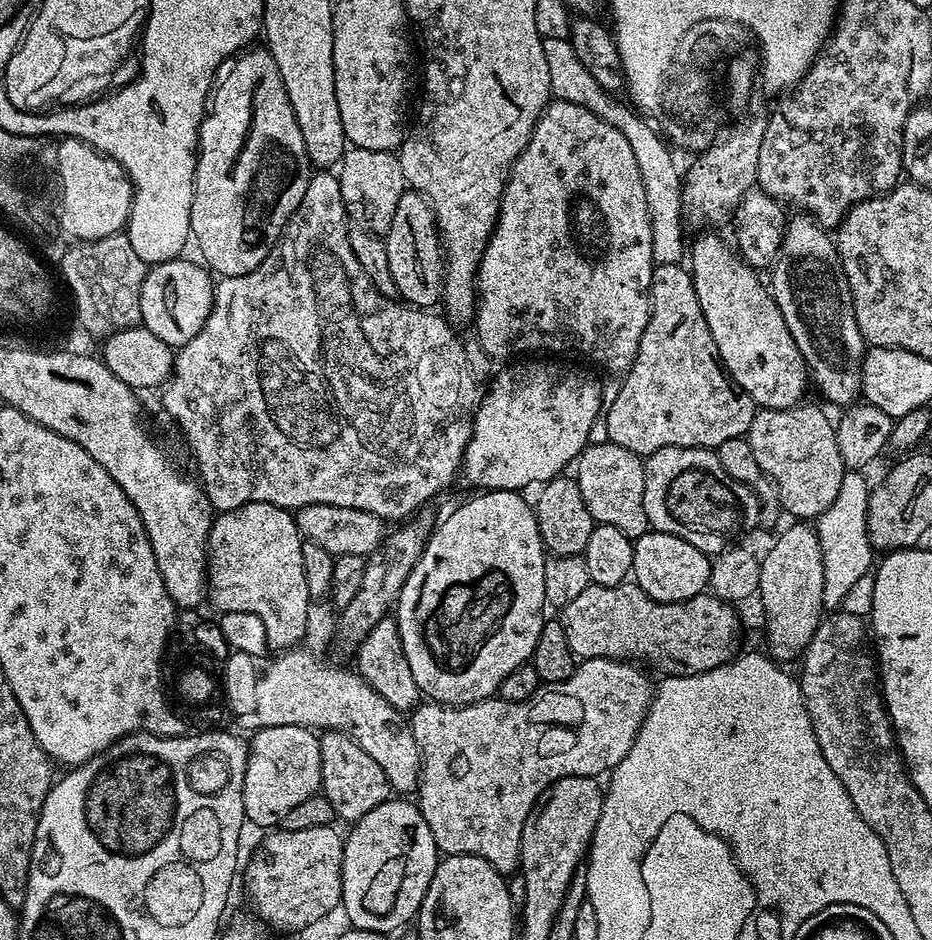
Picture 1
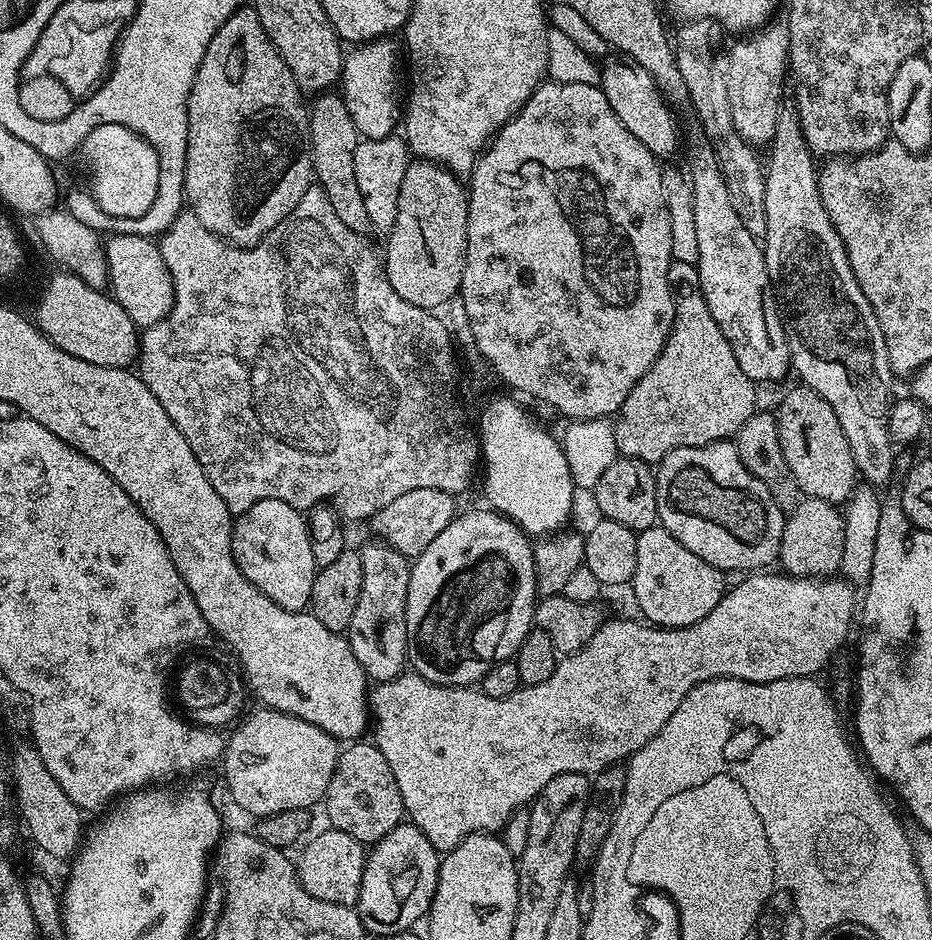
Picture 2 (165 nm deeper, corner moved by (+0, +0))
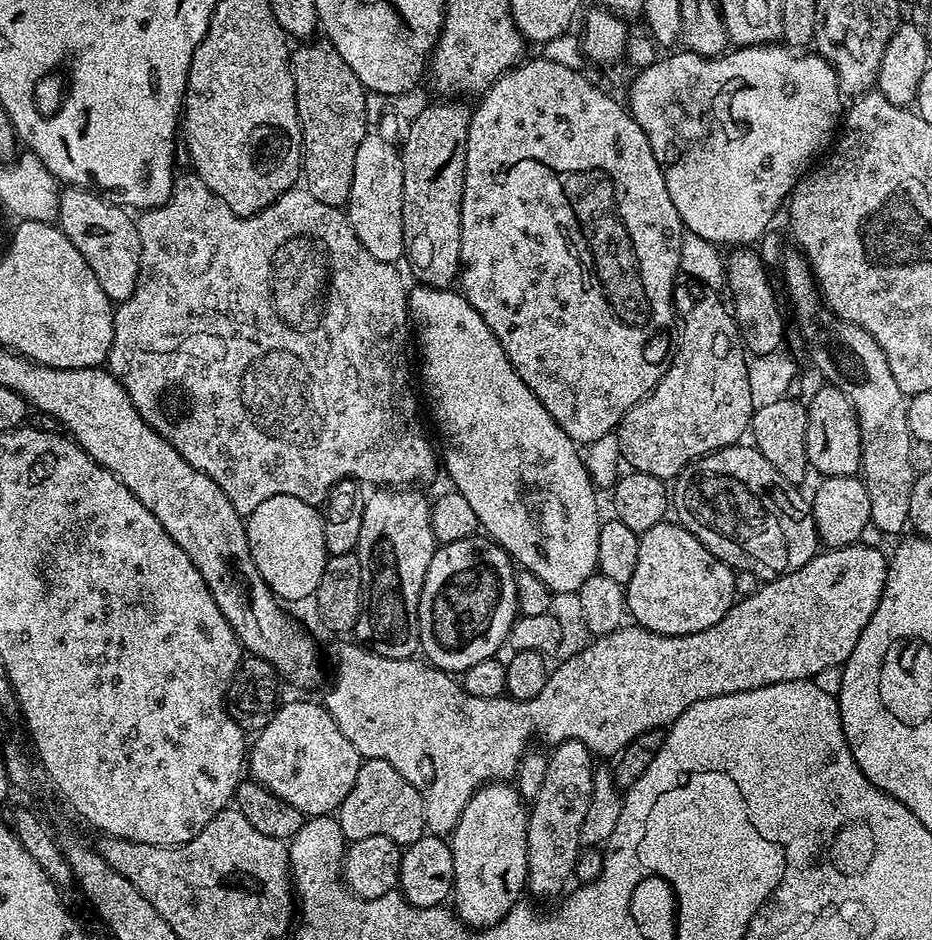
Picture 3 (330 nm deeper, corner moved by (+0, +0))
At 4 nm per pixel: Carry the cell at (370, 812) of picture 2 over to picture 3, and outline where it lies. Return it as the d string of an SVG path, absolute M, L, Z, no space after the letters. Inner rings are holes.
M368 758L358 770L358 778L354 778L354 786L350 786L350 794L346 794L338 809L340 829L345 841L351 842L362 838L390 838L395 844L407 846L418 842L425 835L424 807L422 794L390 766L390 762Z

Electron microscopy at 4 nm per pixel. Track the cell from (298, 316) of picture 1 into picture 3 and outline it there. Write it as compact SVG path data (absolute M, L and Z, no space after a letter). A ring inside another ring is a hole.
M191 170L185 172L185 176L177 175L175 177L172 185L172 197L165 204L157 208L145 208L139 213L136 220L136 229L140 239L138 282L134 286L134 294L130 294L130 298L119 301L112 313L114 318L114 338L110 346L106 368L107 371L111 372L112 377L124 387L126 394L130 394L130 402L134 402L140 417L158 434L162 434L162 438L170 441L174 446L174 450L178 450L178 454L182 454L182 458L186 458L186 462L190 462L190 466L202 470L210 479L218 482L218 486L224 491L226 498L230 498L236 513L245 518L254 510L258 510L258 506L262 506L262 502L266 502L266 498L274 498L275 496L302 498L302 502L307 504L323 505L327 501L328 491L339 480L355 480L364 486L367 486L367 484L376 484L372 486L416 486L419 485L419 480L430 479L435 474L436 468L438 472L438 454L434 449L433 441L432 444L428 441L427 436L424 434L424 428L420 425L420 412L416 409L416 398L412 394L412 380L408 377L408 340L410 344L409 289L407 287L404 288L404 280L400 277L399 267L396 264L387 264L378 258L374 258L374 254L370 254L370 250L366 250L366 246L362 246L362 242L358 242L347 215L341 209L334 206L326 206L326 202L318 202L318 198L314 198L314 194L310 194L303 187L292 187L289 192L284 192L270 206L266 206L261 212L255 212L253 216L239 216L234 214L234 210L230 210L230 206L226 206L226 202L222 202L222 198L215 196L202 182L202 178L196 176L195 172Z

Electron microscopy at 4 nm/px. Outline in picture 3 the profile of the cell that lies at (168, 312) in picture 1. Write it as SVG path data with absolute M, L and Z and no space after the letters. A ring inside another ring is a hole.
M68 186L60 194L58 227L74 242L78 254L86 258L86 266L94 270L94 278L98 278L98 286L106 290L109 300L119 302L134 294L140 269L140 239L136 220L127 207L112 203L107 195L95 190Z

